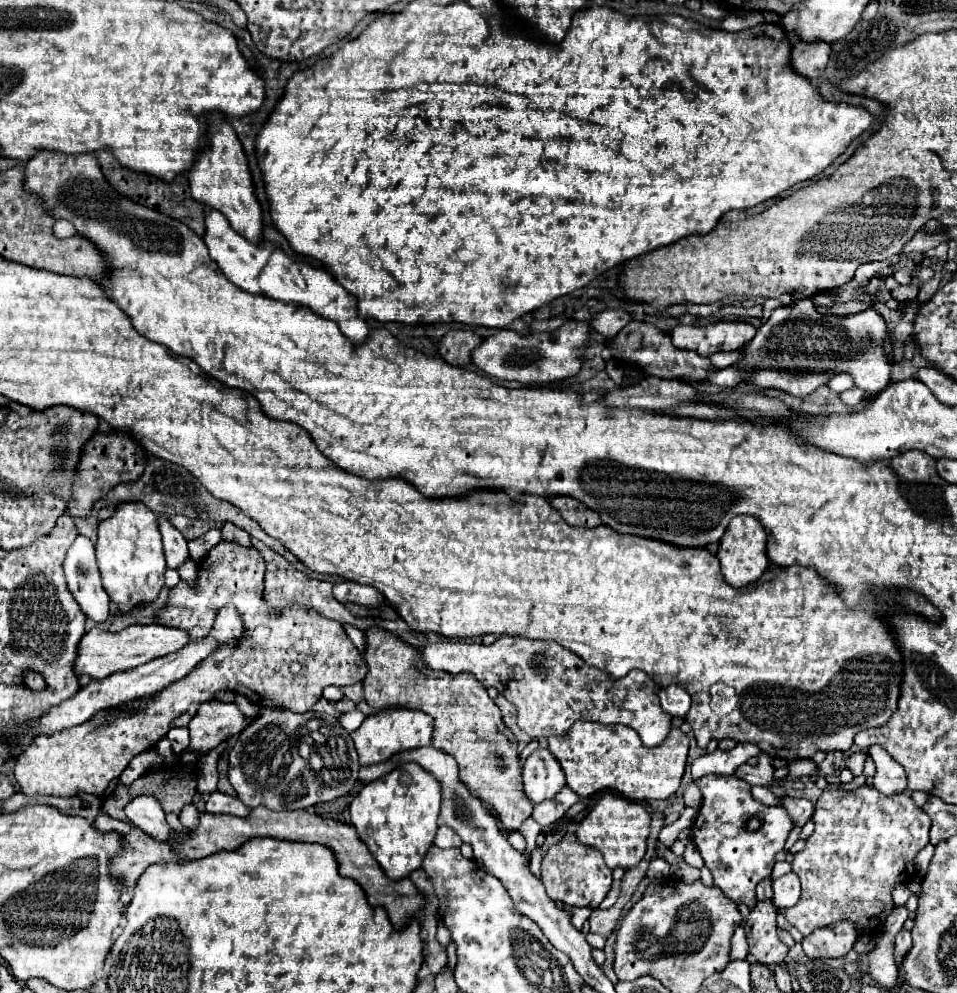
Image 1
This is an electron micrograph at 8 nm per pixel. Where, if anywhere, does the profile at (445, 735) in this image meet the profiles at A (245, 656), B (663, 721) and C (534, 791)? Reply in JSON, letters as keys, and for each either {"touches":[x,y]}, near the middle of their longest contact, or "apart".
{"A":{"touches":[365,666]},"B":{"touches":[448,672]},"C":{"touches":[523,787]}}

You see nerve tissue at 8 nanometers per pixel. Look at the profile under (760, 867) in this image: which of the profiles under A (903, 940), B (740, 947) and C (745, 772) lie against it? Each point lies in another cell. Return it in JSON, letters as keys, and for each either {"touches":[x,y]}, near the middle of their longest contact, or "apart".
{"A":"apart","B":"apart","C":{"touches":[742,780]}}

